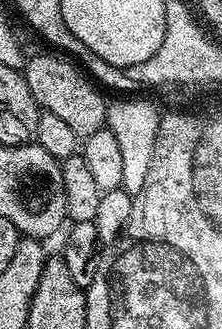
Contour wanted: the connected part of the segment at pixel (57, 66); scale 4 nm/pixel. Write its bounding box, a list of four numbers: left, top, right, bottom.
[22,52,108,139]

